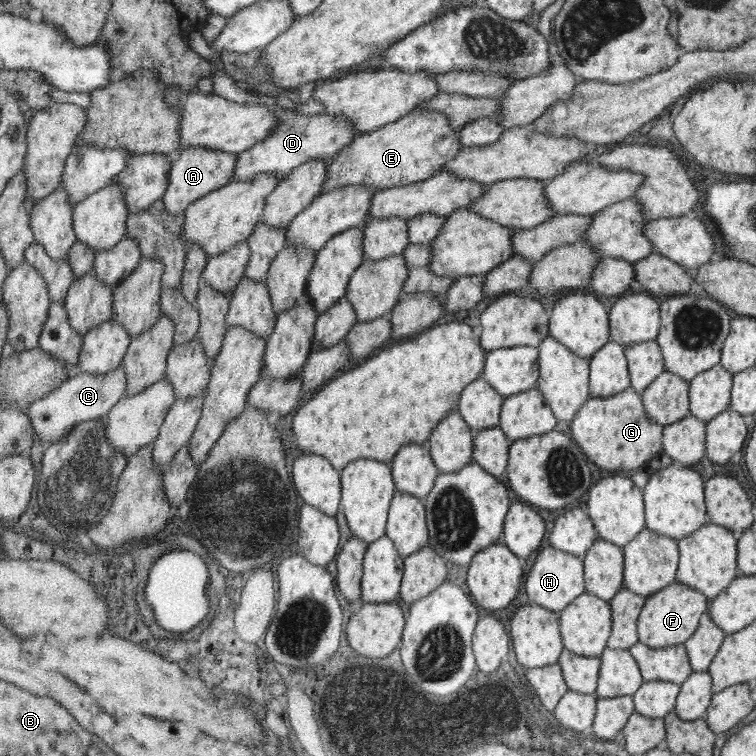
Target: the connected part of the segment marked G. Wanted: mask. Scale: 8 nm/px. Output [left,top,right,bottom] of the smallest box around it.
[570,388,662,470]

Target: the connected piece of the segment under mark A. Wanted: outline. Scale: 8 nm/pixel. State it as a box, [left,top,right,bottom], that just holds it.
[162,146,238,215]

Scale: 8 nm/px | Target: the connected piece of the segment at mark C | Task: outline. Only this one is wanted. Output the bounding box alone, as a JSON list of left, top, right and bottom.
[26,364,127,445]

